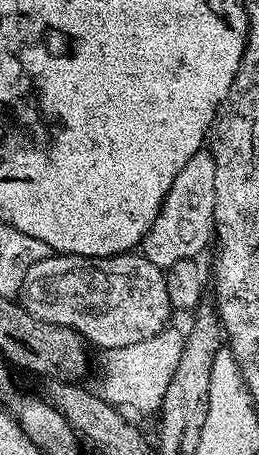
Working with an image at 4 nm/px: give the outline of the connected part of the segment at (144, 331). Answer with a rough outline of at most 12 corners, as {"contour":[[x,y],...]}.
{"contour":[[52,253],[22,308],[101,349],[167,330],[163,268],[141,253]]}

